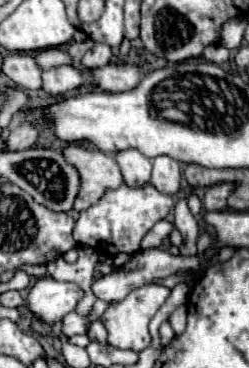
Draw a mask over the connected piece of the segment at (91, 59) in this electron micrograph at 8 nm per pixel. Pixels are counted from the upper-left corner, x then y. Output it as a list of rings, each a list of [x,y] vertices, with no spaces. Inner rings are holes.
[[[97,43],[91,51],[87,51],[85,55],[83,55],[83,59],[81,59],[81,65],[83,67],[105,67],[109,61],[111,61],[111,57],[113,57],[113,51],[111,51],[111,47],[109,45],[105,45],[105,43]]]

